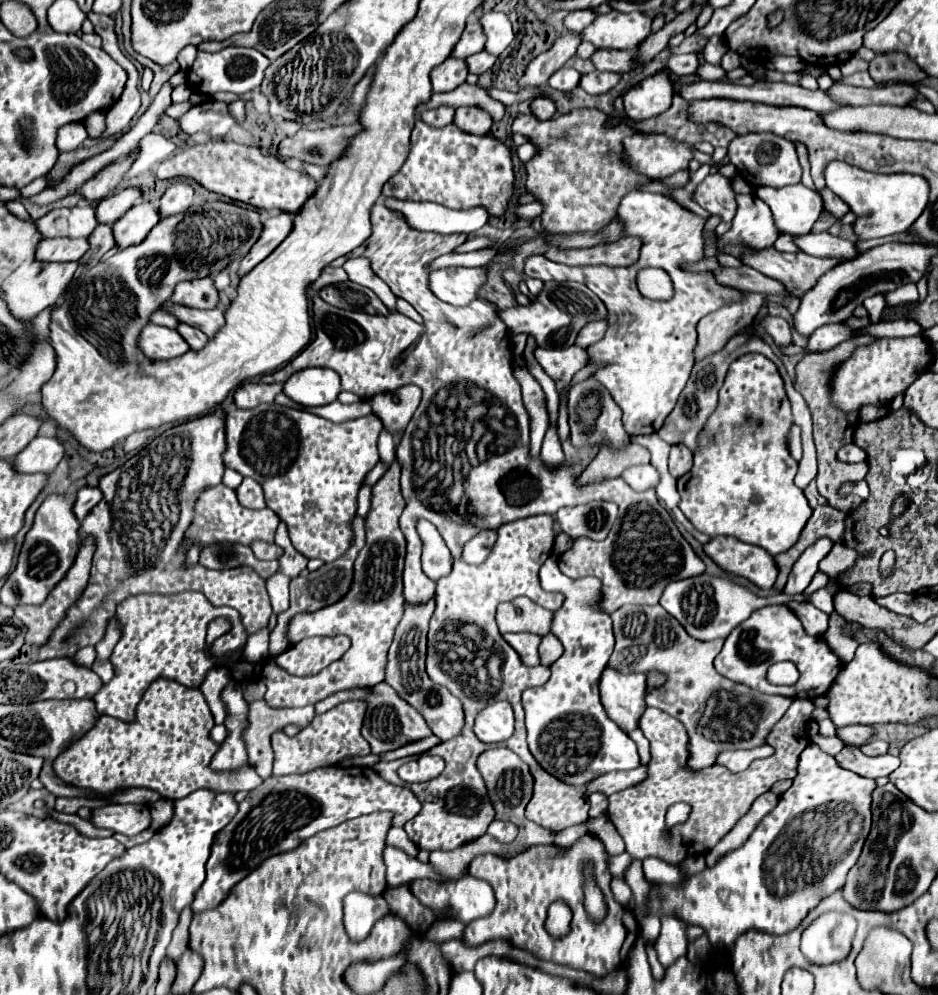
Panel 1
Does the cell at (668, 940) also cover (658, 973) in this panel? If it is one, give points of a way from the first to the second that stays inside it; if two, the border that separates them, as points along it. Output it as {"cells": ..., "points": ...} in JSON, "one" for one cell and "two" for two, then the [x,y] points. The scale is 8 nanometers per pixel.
{"cells":"two","points":[[656,941],[654,942],[654,948],[656,948],[656,954],[658,954],[658,962],[660,962],[660,964],[662,964],[662,966],[666,968]]}

